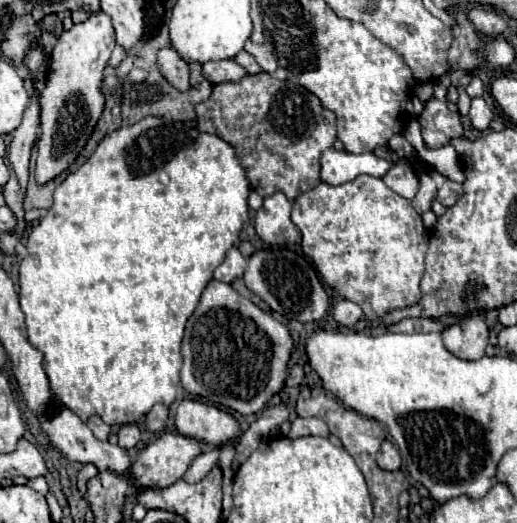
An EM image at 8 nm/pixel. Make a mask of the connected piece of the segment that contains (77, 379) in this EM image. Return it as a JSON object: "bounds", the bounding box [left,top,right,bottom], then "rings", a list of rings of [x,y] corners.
{"bounds":[20,118,250,426],"rings":[[[144,118],[132,126],[124,126],[106,134],[92,156],[56,188],[54,204],[48,214],[32,228],[26,248],[28,256],[20,262],[20,306],[26,314],[26,330],[30,344],[44,354],[44,372],[50,380],[52,388],[52,410],[74,410],[80,420],[88,420],[98,414],[110,426],[136,424],[144,418],[154,404],[170,406],[176,400],[176,390],[180,384],[180,368],[182,368],[182,336],[186,320],[192,316],[206,284],[212,280],[212,270],[224,260],[228,248],[238,240],[238,232],[248,218],[248,194],[250,182],[242,166],[238,164],[234,148],[214,134],[202,134],[196,126],[188,128],[182,122],[172,122],[166,118]]]}

